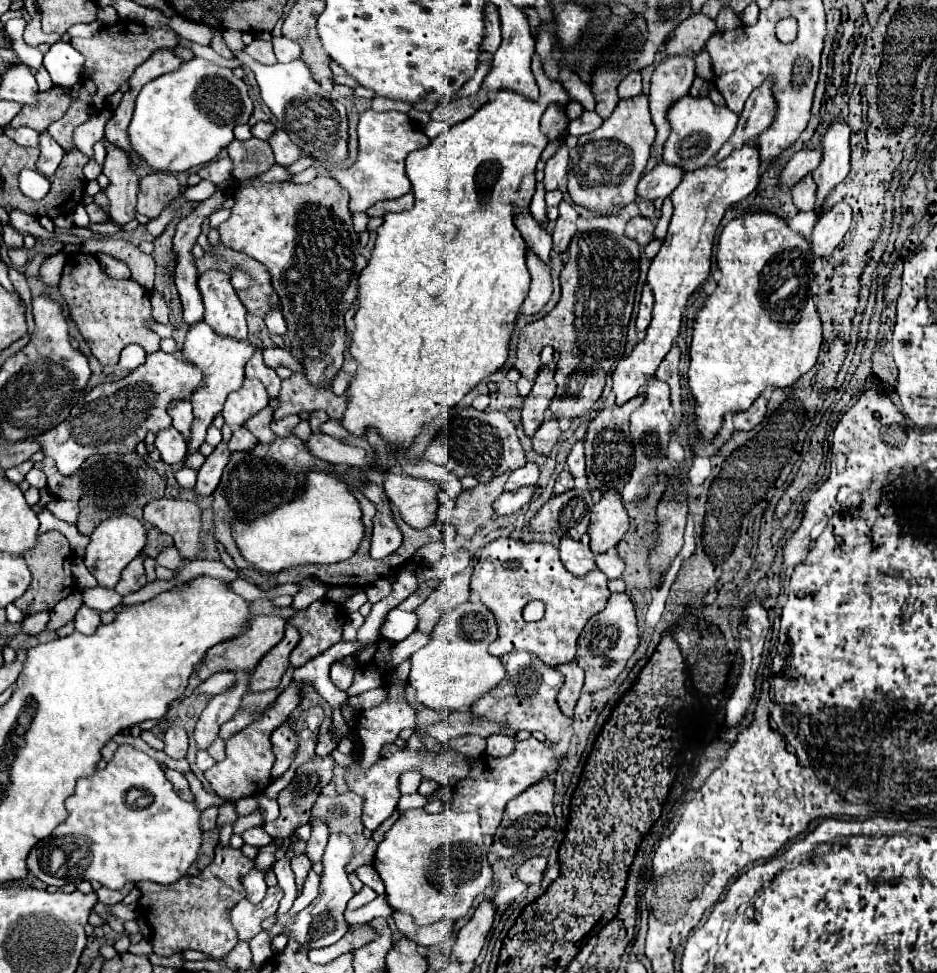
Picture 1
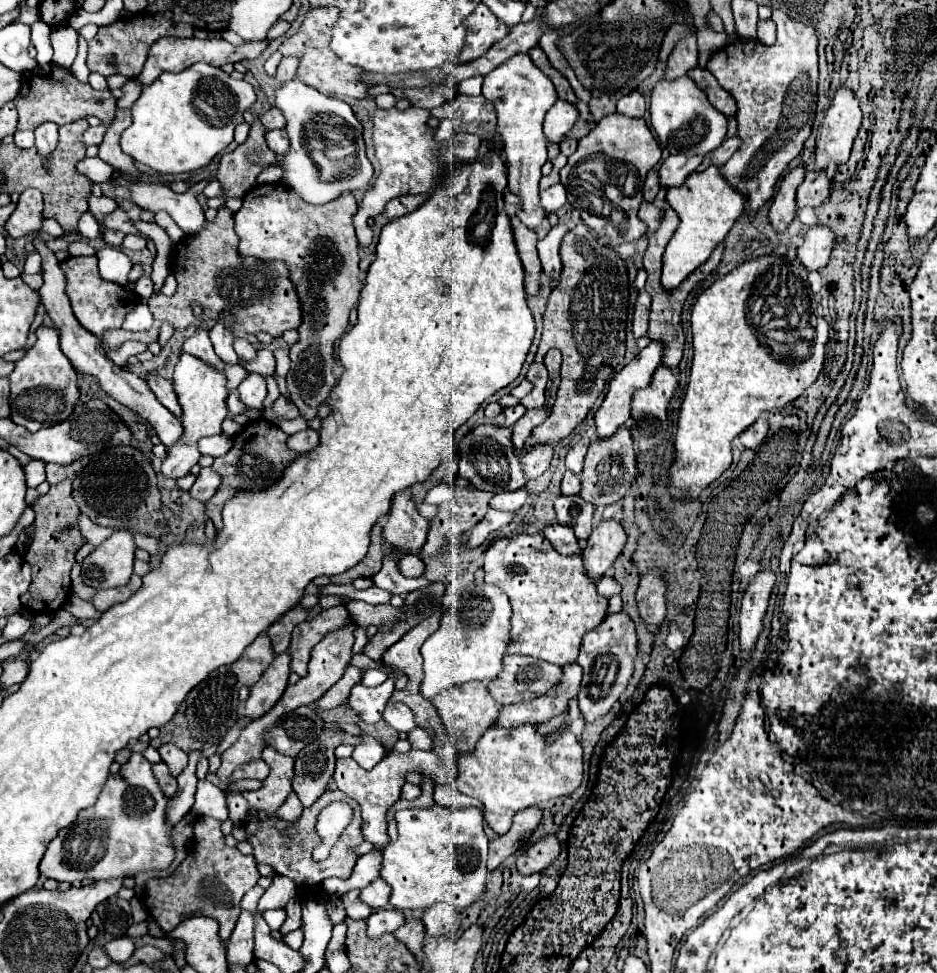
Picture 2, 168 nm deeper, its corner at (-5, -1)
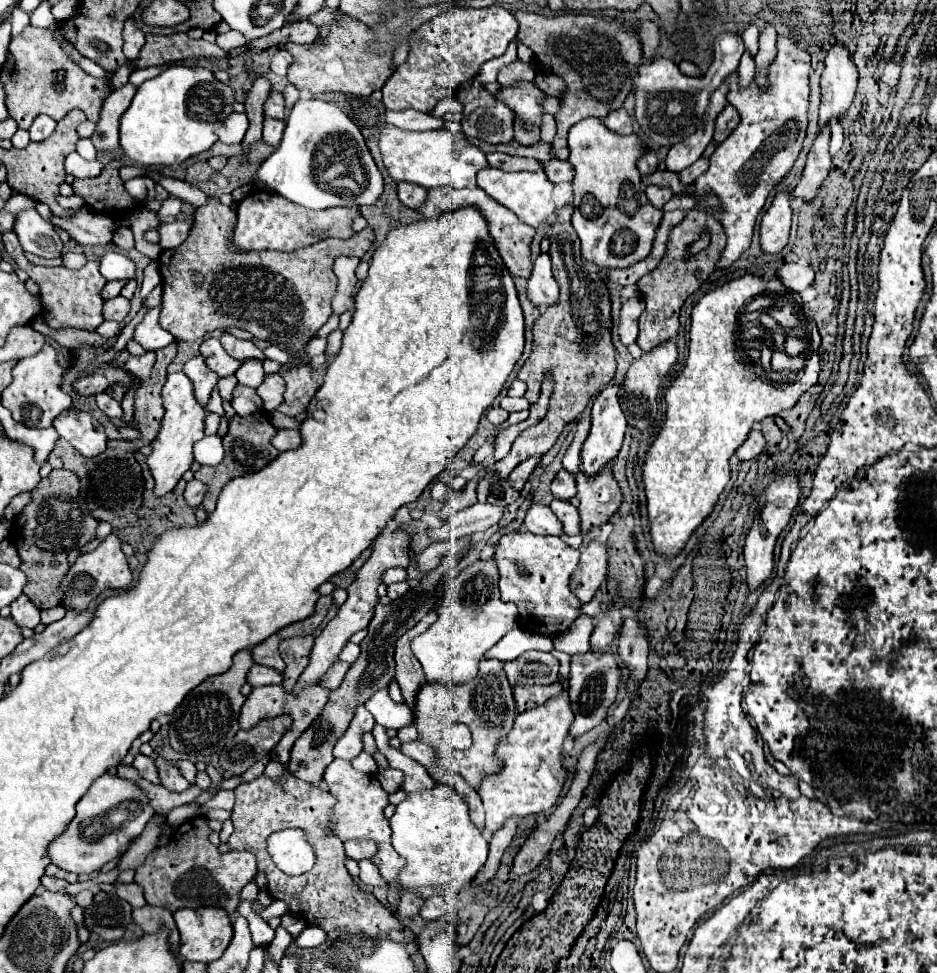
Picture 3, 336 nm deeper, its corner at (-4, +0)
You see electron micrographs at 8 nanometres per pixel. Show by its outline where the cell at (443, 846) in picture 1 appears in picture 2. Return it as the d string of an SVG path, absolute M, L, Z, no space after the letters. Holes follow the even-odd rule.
M433 805L433 807L427 807L427 809L421 809L421 807L415 807L415 809L405 809L405 811L397 811L395 813L395 821L397 821L397 831L399 831L399 837L397 841L389 843L383 851L383 861L381 861L381 877L391 885L393 893L391 893L391 899L389 899L389 905L395 907L395 909L427 909L431 907L433 903L449 903L453 905L457 911L463 911L465 907L473 905L477 899L483 899L485 895L485 879L489 875L485 863L487 863L487 835L483 831L483 815L477 807L443 807L443 805Z

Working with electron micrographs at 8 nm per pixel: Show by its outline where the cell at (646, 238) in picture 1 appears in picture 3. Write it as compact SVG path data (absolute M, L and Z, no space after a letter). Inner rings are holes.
M648 186L648 188L646 188L646 196L648 196L648 200L650 200L650 204L652 204L654 208L660 208L660 210L662 210L662 206L672 198L672 192L668 192L668 188Z

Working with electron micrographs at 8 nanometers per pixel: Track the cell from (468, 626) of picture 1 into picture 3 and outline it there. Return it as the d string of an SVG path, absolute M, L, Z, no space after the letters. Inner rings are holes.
M494 560L474 562L446 584L438 620L412 640L412 652L420 660L426 680L434 684L466 684L478 672L484 654L518 626L516 604L502 602L498 592L498 570Z

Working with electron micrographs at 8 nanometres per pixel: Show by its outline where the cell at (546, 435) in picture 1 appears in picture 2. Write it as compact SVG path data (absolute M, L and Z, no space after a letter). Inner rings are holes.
M541 445L537 449L531 449L529 453L521 455L521 467L525 473L525 479L537 479L541 473L549 469L553 457L553 447L551 445Z

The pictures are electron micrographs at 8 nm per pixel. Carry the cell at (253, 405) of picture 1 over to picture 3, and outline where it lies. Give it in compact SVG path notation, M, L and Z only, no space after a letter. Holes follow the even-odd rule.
M246 360L246 364L242 364L236 370L236 378L242 386L248 388L258 388L264 382L264 370L262 370L262 362L260 360Z

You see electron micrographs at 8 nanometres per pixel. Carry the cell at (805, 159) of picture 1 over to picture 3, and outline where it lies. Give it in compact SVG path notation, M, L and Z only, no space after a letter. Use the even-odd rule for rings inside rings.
M780 190L762 218L760 226L760 244L764 252L780 252L788 244L788 232L792 222L790 194Z

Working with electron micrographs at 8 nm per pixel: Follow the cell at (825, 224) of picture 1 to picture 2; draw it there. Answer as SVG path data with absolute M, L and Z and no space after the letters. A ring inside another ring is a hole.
M811 227L805 235L803 245L797 249L797 261L811 273L811 271L819 271L827 265L831 249L835 243L835 235L829 227Z

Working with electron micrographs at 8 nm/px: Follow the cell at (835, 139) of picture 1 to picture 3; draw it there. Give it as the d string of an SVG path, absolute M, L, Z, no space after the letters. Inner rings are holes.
M834 46L826 56L826 68L822 74L822 104L820 104L820 128L834 118L846 116L856 96L858 72L848 58L844 46Z

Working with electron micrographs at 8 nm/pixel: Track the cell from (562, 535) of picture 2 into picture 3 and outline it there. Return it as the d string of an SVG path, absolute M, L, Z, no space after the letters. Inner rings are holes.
M542 504L530 506L524 524L534 534L544 534L544 536L546 534L550 534L550 536L562 536L564 534L560 520L556 520L552 510L548 506L542 506Z

